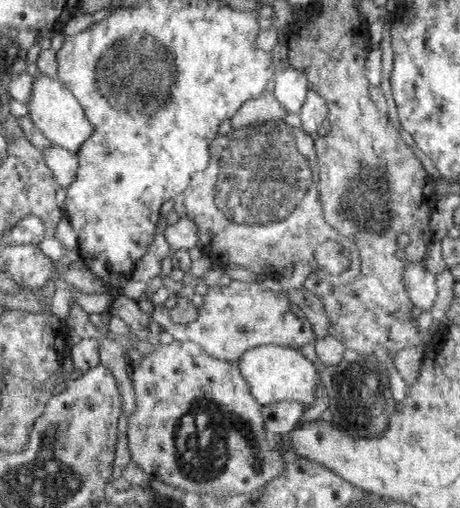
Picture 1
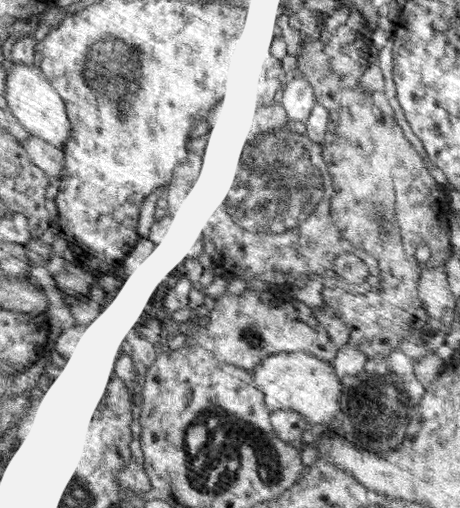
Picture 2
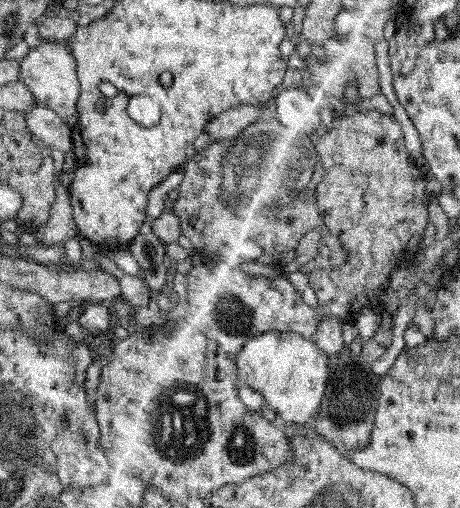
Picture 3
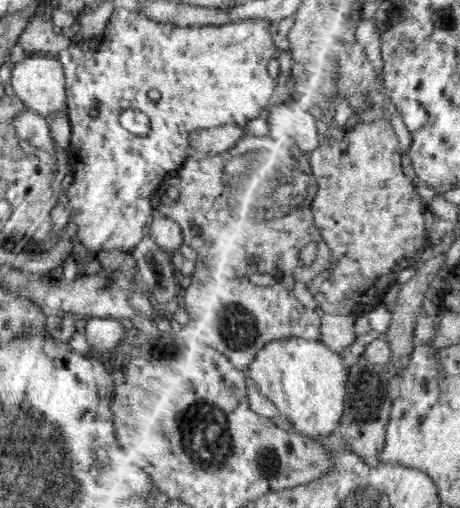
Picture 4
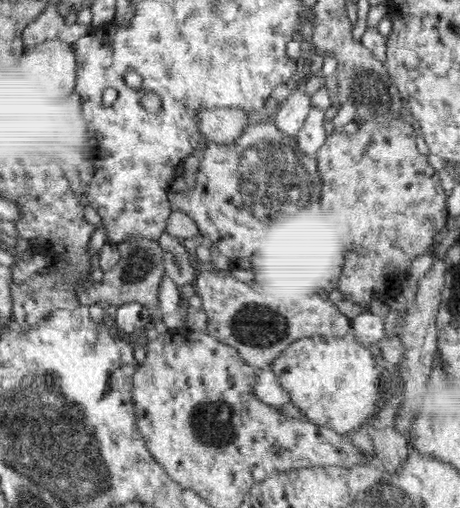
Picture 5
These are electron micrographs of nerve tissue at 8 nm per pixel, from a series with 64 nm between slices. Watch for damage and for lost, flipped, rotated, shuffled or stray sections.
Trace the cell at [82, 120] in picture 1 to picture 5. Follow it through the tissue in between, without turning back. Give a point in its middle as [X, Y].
[50, 69]

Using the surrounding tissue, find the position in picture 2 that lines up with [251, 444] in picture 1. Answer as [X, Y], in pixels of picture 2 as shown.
[262, 453]

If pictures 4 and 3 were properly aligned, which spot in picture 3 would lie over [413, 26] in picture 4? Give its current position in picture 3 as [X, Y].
[417, 31]

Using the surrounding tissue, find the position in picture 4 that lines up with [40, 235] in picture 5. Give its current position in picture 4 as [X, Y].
[18, 232]

